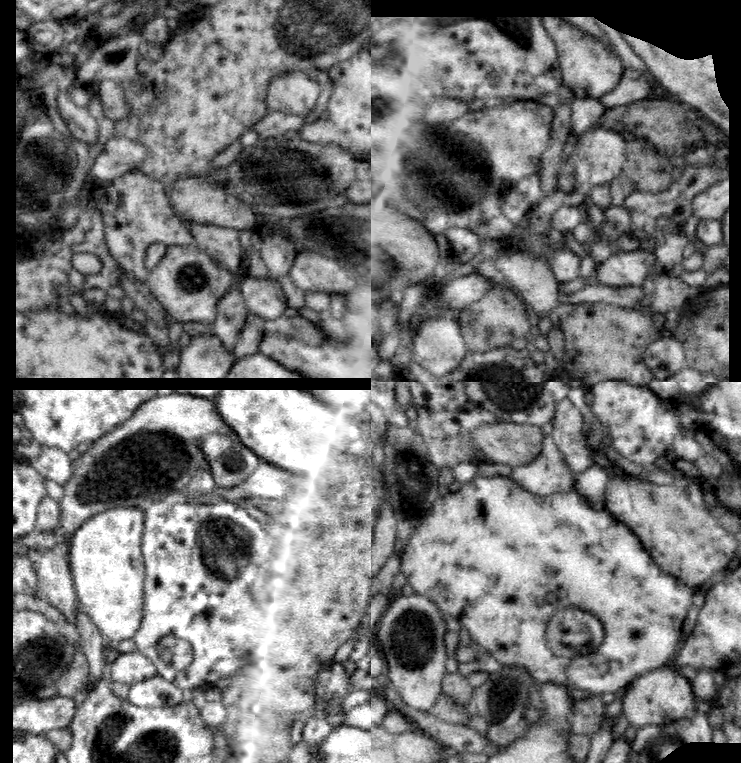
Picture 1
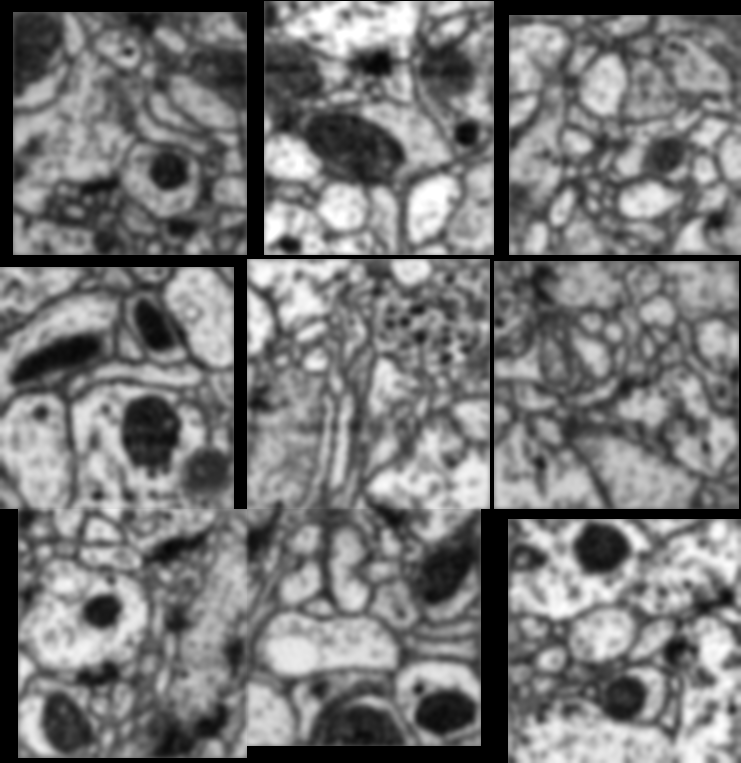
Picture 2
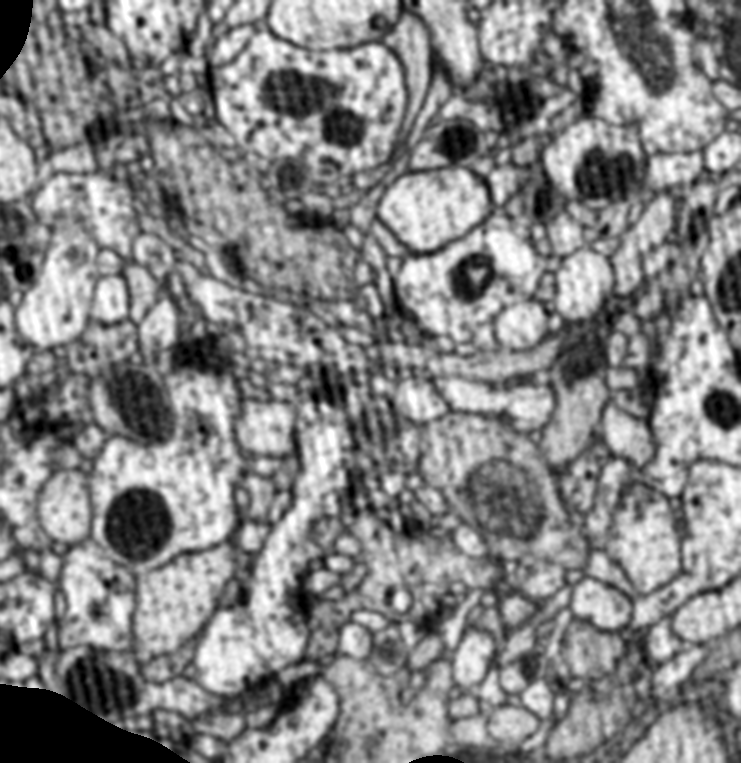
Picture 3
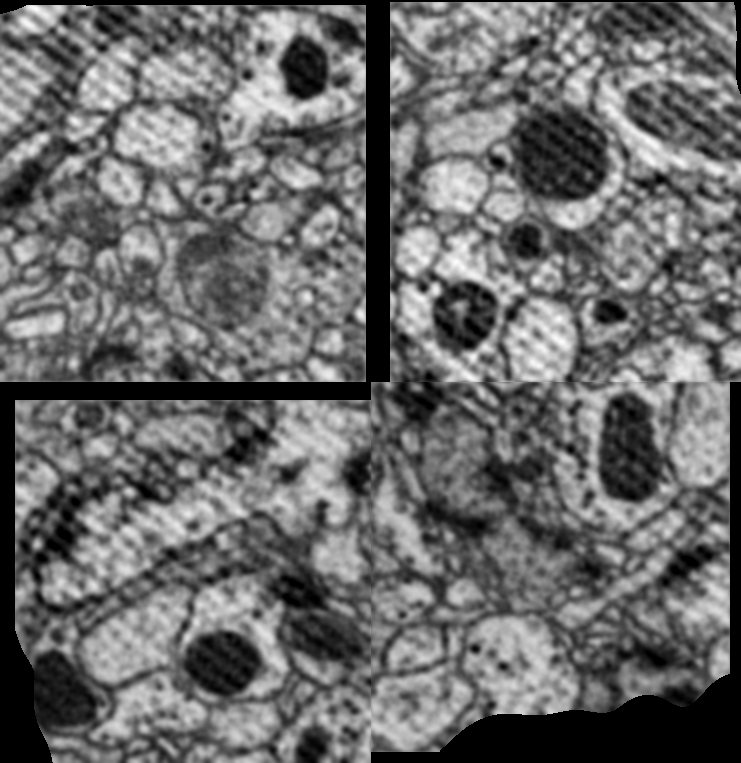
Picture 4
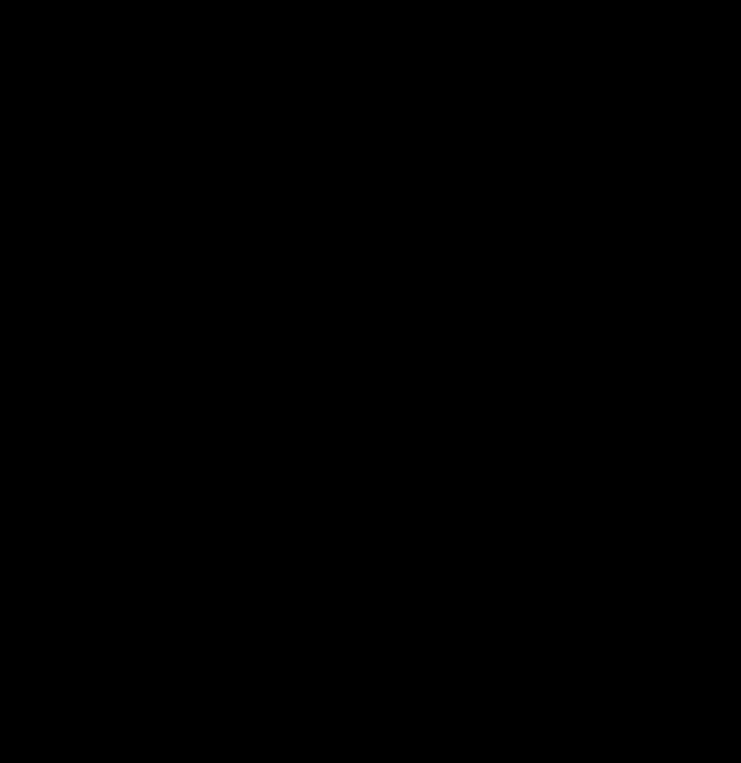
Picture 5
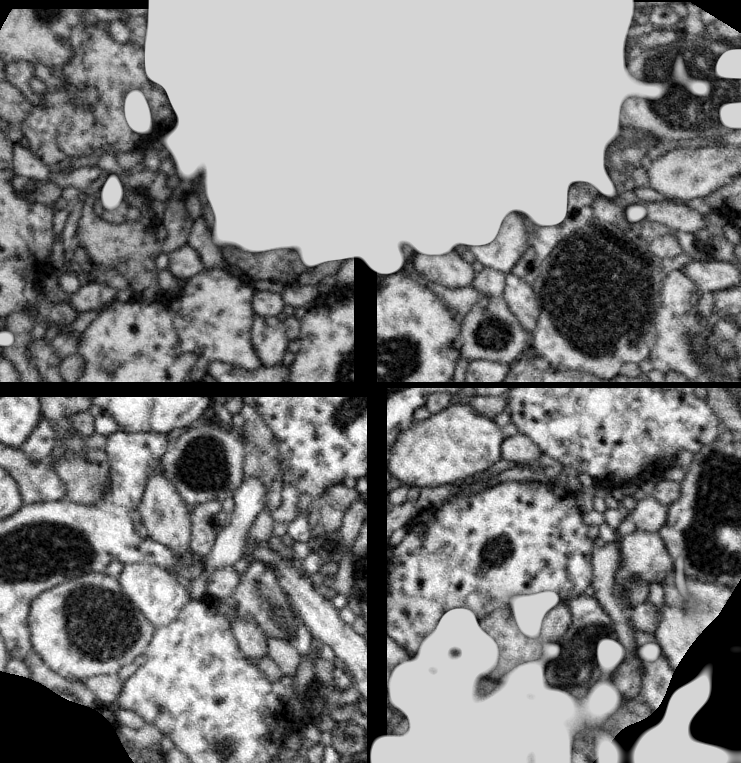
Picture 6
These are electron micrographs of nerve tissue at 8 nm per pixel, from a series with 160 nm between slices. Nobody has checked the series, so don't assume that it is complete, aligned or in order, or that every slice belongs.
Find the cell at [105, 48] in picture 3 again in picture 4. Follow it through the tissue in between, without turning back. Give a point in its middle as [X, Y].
[651, 619]

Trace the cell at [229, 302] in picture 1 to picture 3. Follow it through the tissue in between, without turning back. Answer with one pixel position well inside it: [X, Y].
[504, 181]

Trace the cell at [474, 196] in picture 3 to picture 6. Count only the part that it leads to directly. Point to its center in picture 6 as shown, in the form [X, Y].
[457, 443]

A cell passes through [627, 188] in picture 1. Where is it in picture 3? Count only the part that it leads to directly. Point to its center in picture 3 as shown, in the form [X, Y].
[590, 654]

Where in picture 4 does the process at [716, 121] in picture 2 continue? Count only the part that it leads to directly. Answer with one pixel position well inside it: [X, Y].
[27, 248]

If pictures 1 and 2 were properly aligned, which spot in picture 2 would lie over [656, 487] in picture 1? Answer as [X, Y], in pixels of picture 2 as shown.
[609, 424]

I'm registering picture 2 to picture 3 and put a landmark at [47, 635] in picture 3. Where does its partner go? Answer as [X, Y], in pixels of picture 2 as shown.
[729, 618]

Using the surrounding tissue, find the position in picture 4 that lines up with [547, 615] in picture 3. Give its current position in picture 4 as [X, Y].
[101, 242]

